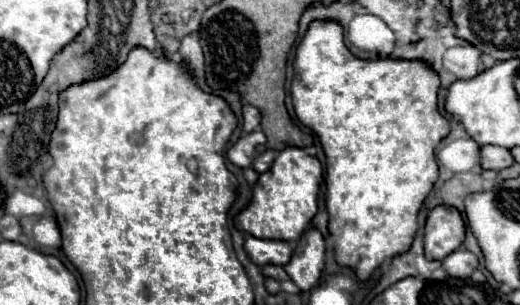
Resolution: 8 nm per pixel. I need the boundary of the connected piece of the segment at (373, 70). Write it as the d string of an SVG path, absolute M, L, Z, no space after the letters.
M314 20L314 24L310 24L310 28L306 30L306 36L302 38L302 42L296 48L294 80L292 80L294 112L304 126L312 128L318 134L324 154L326 154L326 208L330 214L330 224L328 224L330 232L336 236L336 242L334 242L336 262L340 266L354 268L354 272L360 280L370 278L374 268L380 266L384 262L384 258L392 258L400 252L406 252L418 230L418 224L416 224L418 210L420 210L422 202L426 200L428 192L432 190L434 182L438 180L438 164L436 164L434 148L450 132L448 120L438 112L438 88L440 88L438 74L434 72L434 68L430 68L430 64L422 64L422 60L402 60L402 58L362 60L362 58L356 58L342 40L342 24L334 24L334 20Z

